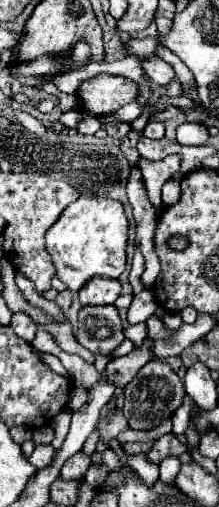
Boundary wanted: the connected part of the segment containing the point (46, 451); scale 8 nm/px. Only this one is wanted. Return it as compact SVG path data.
M37 444L29 462L35 466L35 468L45 468L51 464L51 458L53 458L53 446L51 444Z

